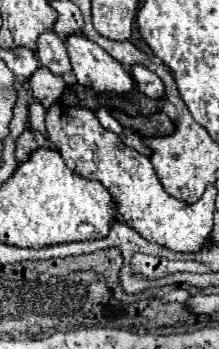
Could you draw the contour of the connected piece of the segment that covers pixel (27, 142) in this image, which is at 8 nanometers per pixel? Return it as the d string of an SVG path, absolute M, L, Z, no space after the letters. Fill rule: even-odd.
M25 130L23 138L19 138L19 146L17 146L19 162L27 162L31 152L37 148L49 148L47 138L43 134L39 134L37 130Z

